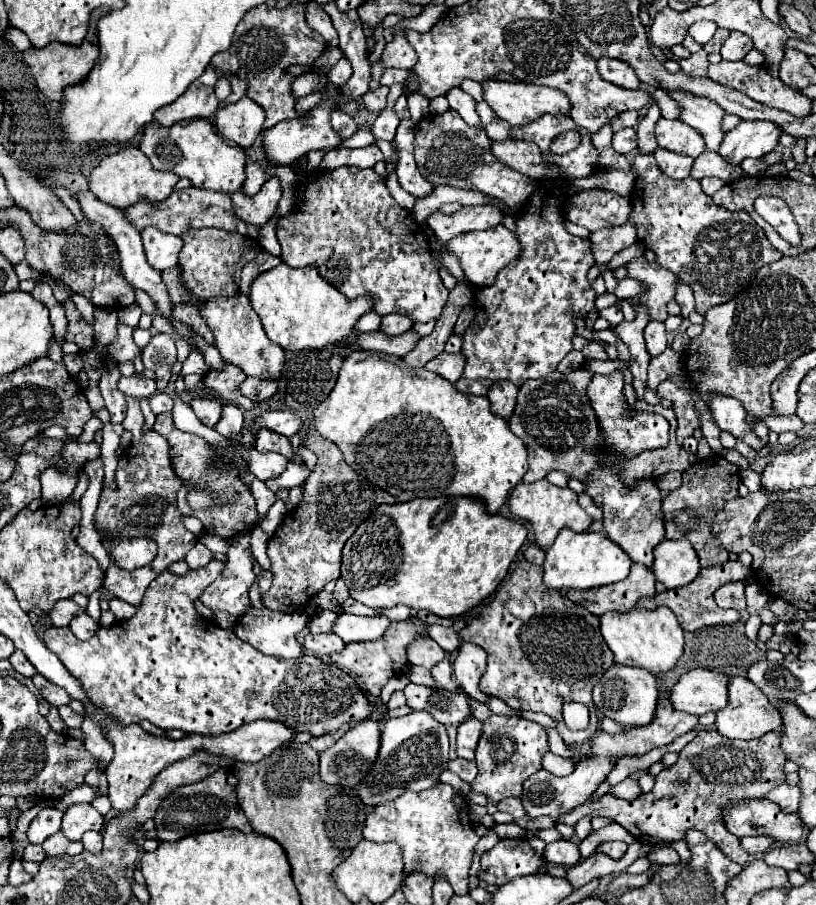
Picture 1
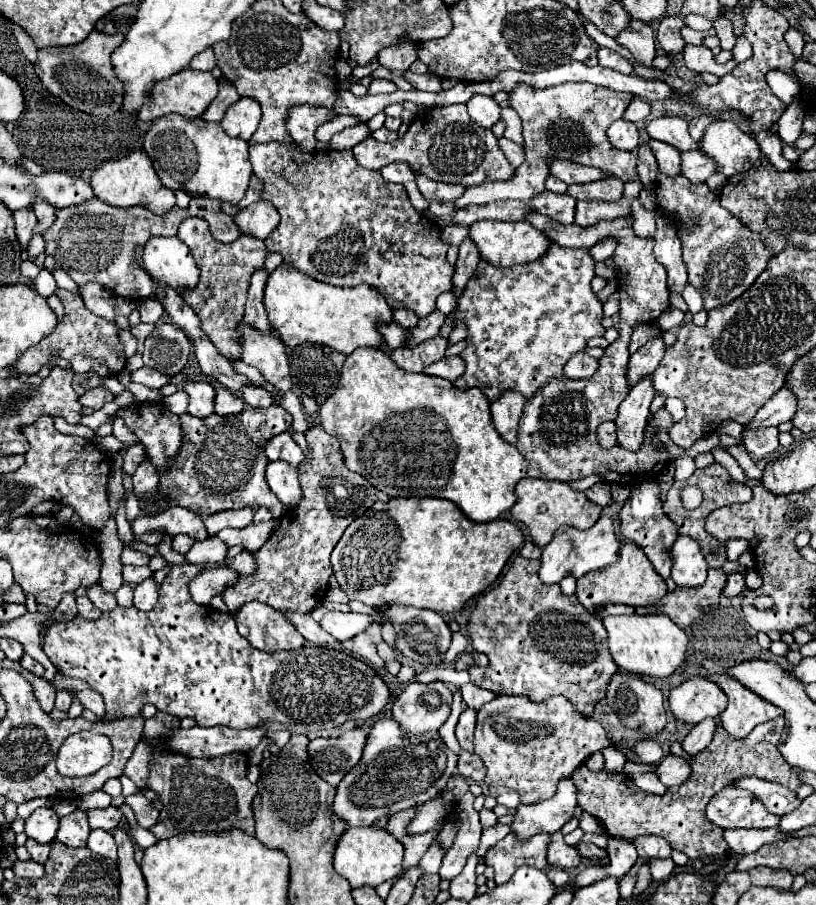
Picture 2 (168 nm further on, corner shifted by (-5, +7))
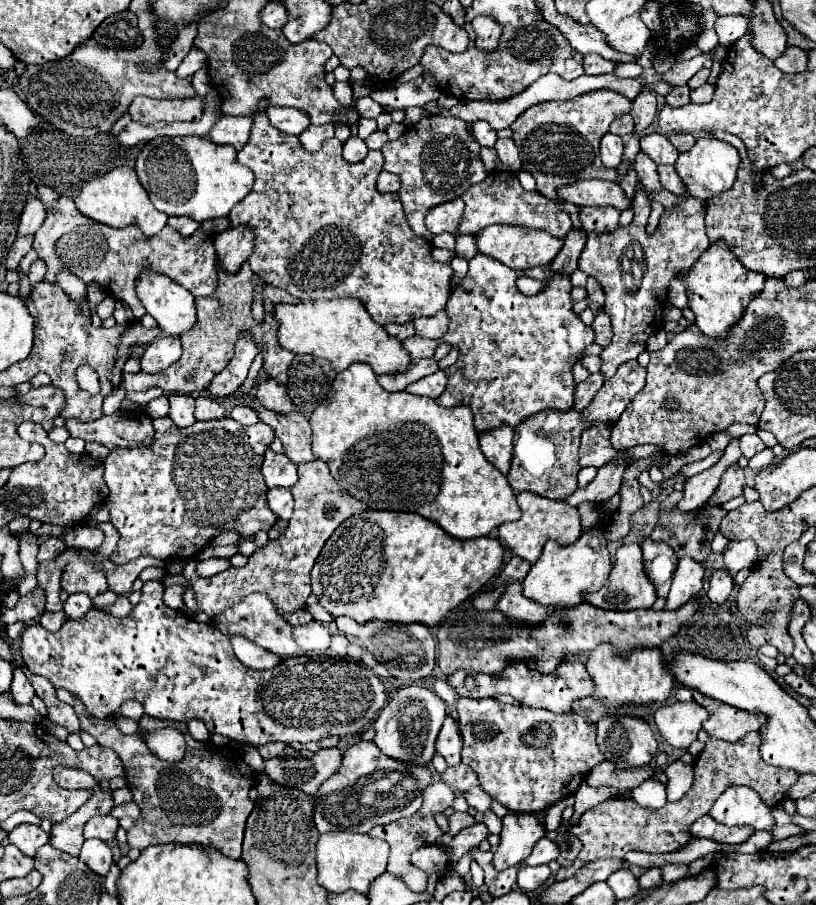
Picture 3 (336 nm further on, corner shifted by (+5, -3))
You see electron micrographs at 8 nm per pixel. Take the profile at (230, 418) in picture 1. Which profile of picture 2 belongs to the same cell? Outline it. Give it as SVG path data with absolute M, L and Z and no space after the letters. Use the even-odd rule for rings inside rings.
M217 389L215 397L215 413L217 415L237 415L245 409L245 401L231 393L229 389Z

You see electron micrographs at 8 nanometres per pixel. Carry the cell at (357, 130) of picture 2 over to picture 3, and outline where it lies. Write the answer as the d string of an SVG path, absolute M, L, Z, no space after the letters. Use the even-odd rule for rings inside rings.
M351 137L347 143L343 143L343 159L349 163L359 163L367 157L369 149L365 147L365 141L359 137Z

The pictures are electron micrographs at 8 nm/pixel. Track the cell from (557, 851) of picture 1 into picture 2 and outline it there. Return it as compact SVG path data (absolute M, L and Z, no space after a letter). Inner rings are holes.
M557 831L551 835L549 847L547 847L547 861L555 867L571 869L571 867L577 867L581 863L581 855L579 855L577 847L567 845L563 833Z

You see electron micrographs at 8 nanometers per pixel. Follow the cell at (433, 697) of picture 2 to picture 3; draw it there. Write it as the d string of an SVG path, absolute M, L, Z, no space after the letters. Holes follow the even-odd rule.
M409 685L399 689L389 703L379 713L377 721L373 723L375 737L373 743L391 759L403 763L415 763L421 767L429 767L435 755L435 739L439 735L441 723L445 719L445 701L437 697L433 691L417 685Z

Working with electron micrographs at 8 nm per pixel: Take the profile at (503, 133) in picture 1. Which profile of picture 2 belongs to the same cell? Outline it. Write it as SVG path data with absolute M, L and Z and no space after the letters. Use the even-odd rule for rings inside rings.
M501 137L499 145L501 145L501 151L505 153L505 157L511 159L513 165L519 167L523 163L523 157L525 157L525 147L523 145L519 145L519 143L515 143L515 141L507 139L507 137Z

